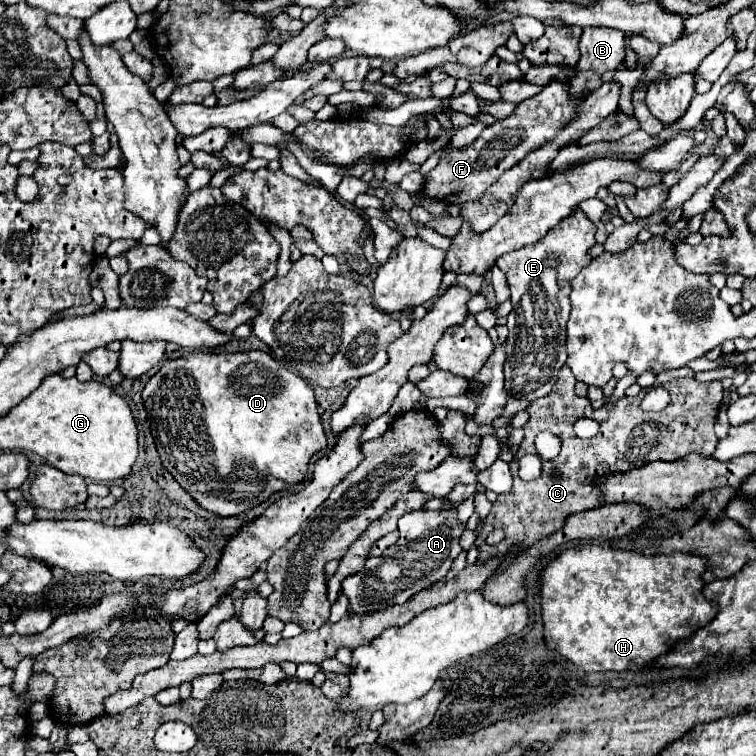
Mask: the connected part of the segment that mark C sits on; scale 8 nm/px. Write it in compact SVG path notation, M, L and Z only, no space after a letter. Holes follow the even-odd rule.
M562 367L552 393L546 395L544 399L538 399L536 403L530 403L528 407L530 421L524 425L526 437L510 463L510 471L514 477L512 489L498 497L490 515L484 521L484 527L478 531L478 537L474 541L474 545L478 547L478 563L486 563L488 559L502 555L502 561L498 565L498 571L502 571L514 561L514 557L524 553L542 537L548 537L550 533L562 529L568 515L600 507L602 493L594 483L596 477L618 471L630 471L636 467L644 467L652 461L676 461L690 453L712 455L718 445L714 423L718 407L722 405L722 391L724 391L722 383L676 379L664 383L662 387L672 397L670 405L662 413L644 413L640 409L644 391L640 391L640 395L636 397L622 397L616 403L592 409L586 397L578 397L574 393L574 375L570 373L568 367ZM578 417L592 417L594 421L598 421L600 433L588 441L576 437L572 427ZM544 429L560 437L562 451L556 459L544 461L544 469L538 479L522 481L518 477L518 459L528 453L534 453L534 439ZM494 529L502 529L506 533L506 539L496 547L488 547L484 539Z

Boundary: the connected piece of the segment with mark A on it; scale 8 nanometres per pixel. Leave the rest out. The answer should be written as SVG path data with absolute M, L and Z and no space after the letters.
M418 509L414 513L406 513L406 517L398 521L398 531L400 537L392 547L388 547L380 557L368 557L362 573L358 571L354 577L346 577L346 581L342 581L342 593L350 601L350 615L366 615L390 605L402 605L418 591L438 583L462 551L458 539L464 525L456 513Z

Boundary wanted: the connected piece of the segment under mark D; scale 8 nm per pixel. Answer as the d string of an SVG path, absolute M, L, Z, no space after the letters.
M200 351L166 361L146 383L142 401L162 465L202 509L218 517L240 517L270 495L304 481L312 455L326 447L312 385L264 351L234 355Z

